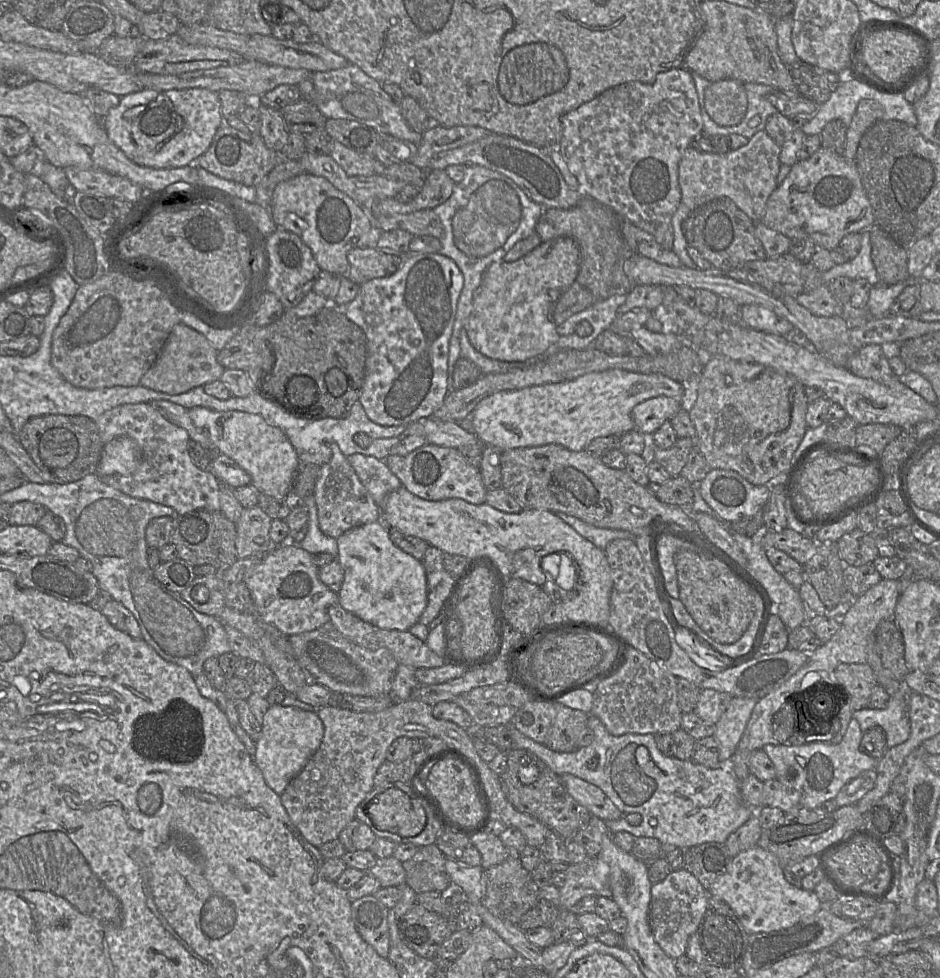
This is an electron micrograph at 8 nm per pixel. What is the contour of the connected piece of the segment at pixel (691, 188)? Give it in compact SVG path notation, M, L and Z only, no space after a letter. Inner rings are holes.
M765 130L754 134L748 143L724 154L703 153L689 146L678 165L678 182L681 202L689 209L715 198L732 200L753 222L760 222L766 202L778 186L781 146L777 145Z

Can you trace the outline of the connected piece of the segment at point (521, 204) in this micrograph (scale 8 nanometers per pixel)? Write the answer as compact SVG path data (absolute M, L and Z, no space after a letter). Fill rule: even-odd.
M467 165L463 179L459 183L455 183L451 196L433 210L441 220L444 228L443 235L439 238L441 242L439 253L452 259L464 277L464 284L458 299L456 318L449 342L448 384L450 392L454 365L461 357L460 332L463 327L466 329L466 321L472 311L473 296L482 282L484 273L492 263L503 261L503 257L514 244L535 233L536 224L542 216L544 208L532 201L510 178L484 166Z

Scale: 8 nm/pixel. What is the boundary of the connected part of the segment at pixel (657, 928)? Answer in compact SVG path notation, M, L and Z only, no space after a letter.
M672 871L663 881L652 884L649 904L649 924L660 948L672 959L686 953L689 937L698 934L700 922L707 909L708 891L688 871Z

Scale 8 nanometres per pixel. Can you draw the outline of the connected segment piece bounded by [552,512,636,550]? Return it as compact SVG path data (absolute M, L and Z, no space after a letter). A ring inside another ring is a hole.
M552 512L560 519L570 525L582 537L590 541L596 547L604 550L609 542L614 539L628 539L635 543L636 536L625 530L600 528L590 525L576 517L567 515L562 512Z

